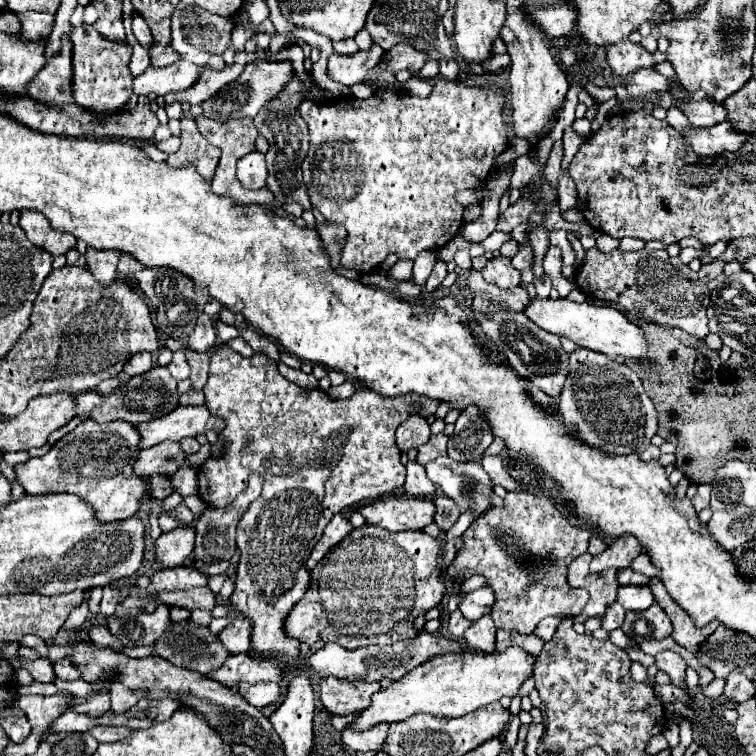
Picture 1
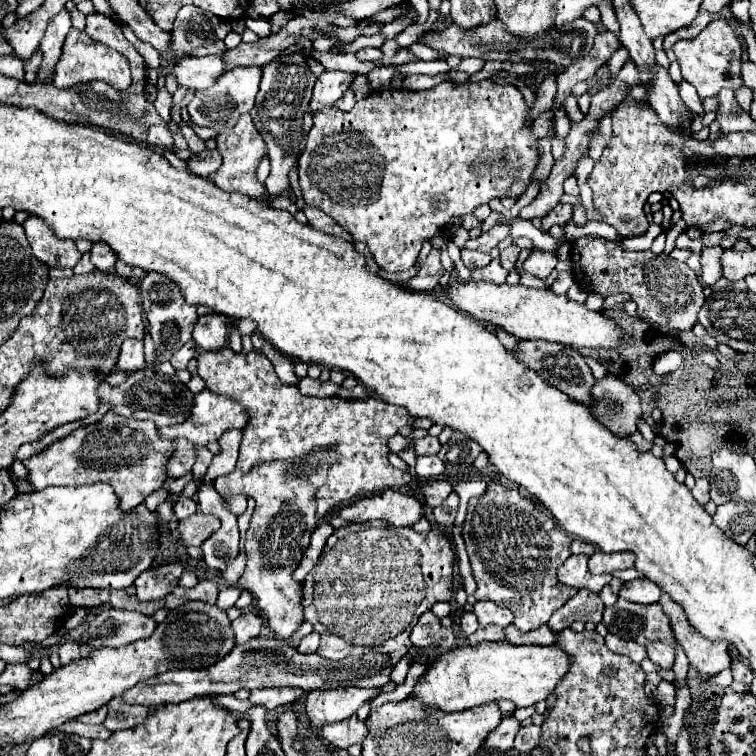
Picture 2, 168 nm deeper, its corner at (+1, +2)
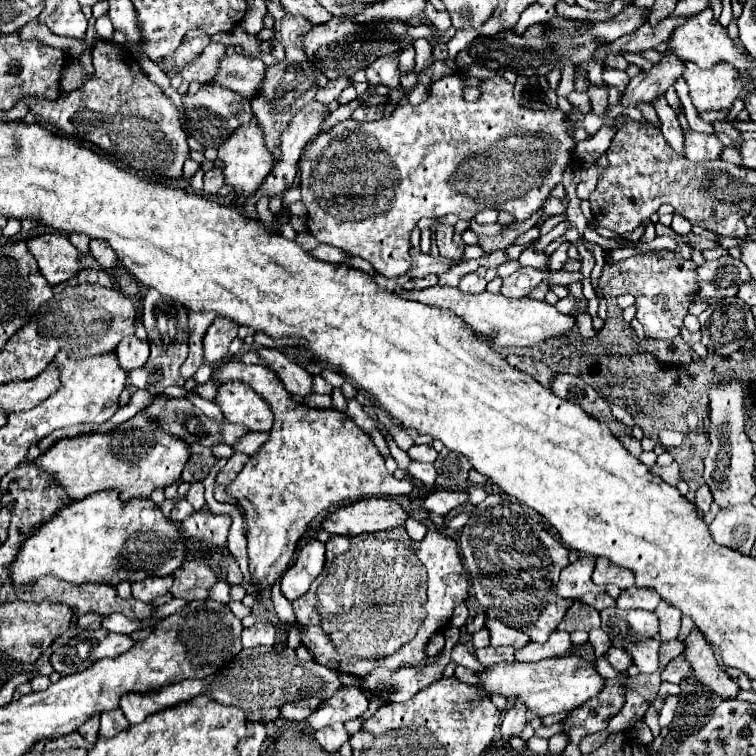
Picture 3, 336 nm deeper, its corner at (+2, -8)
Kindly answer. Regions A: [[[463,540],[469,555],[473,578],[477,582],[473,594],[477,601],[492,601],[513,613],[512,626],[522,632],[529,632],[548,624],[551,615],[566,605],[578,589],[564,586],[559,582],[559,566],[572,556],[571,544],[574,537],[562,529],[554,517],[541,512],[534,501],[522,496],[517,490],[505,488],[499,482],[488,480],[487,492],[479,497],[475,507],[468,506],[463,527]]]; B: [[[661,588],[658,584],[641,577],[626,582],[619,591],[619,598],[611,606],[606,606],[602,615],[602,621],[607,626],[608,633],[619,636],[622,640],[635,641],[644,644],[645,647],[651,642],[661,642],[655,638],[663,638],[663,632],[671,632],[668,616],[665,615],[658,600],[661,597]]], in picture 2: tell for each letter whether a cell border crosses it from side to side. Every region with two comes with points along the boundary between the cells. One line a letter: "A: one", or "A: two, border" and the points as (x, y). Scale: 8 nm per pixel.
A: one
B: two, border (619, 597), (641, 604), (657, 603)

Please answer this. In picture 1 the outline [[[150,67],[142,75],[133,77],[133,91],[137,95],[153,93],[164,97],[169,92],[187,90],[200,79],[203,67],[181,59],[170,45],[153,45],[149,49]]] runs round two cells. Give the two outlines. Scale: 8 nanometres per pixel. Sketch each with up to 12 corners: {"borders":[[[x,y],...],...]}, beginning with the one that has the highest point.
{"borders":[[[153,45],[151,68],[181,61],[170,45]],[[187,59],[133,77],[137,95],[187,90],[203,67]]]}

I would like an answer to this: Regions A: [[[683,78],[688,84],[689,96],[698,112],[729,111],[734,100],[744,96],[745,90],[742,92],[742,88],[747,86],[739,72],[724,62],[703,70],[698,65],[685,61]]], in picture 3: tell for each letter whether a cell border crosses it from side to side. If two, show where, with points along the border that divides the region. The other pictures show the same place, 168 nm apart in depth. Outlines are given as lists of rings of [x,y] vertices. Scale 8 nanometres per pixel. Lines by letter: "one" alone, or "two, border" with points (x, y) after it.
A: one

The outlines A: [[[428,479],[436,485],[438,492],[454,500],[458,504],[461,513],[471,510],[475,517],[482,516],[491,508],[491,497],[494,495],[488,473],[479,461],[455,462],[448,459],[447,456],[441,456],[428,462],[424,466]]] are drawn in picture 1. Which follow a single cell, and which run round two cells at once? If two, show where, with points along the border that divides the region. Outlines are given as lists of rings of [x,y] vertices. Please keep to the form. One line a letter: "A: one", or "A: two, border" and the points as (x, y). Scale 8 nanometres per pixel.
A: one

